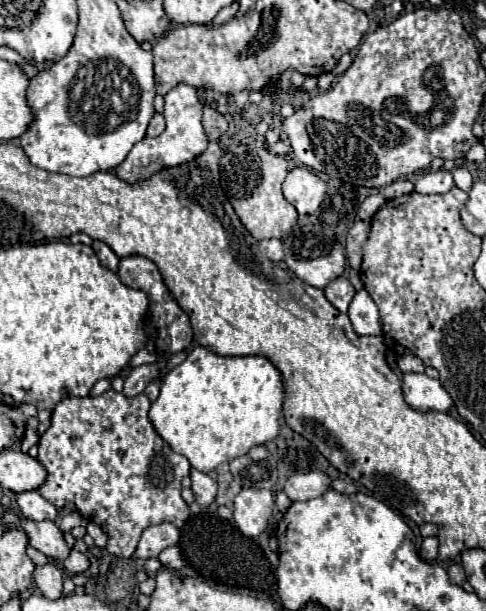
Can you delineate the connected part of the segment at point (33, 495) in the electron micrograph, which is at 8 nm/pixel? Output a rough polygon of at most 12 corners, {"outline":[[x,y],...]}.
{"outline":[[20,492],[16,502],[28,520],[54,520],[60,510],[38,494]]}

